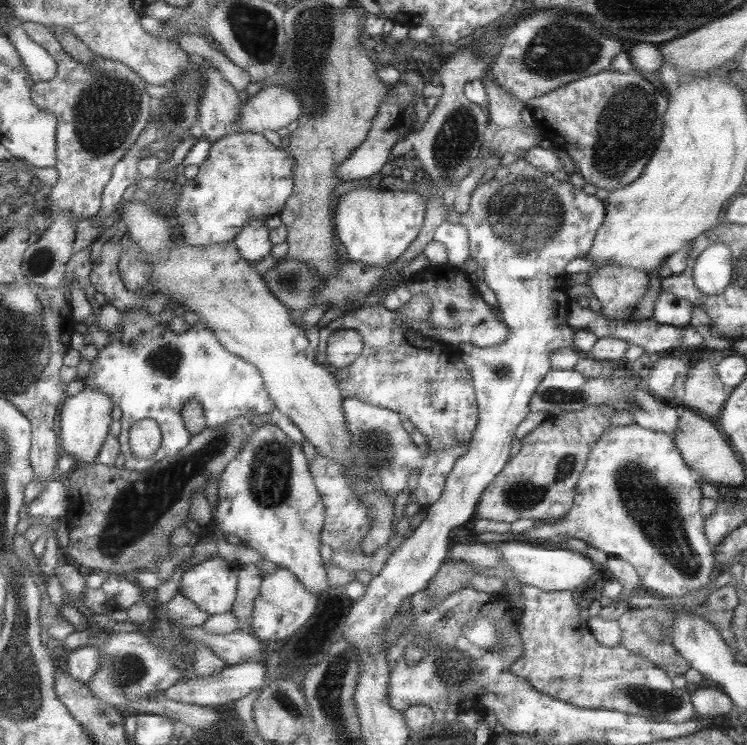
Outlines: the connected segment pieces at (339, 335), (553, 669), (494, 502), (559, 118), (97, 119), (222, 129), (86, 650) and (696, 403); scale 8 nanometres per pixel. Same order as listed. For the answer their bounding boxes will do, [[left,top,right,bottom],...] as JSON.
[[327,328,365,368],[510,586,694,724],[474,405,614,524],[526,70,668,193],[23,22,155,293],[198,59,244,144],[66,645,102,683],[683,357,728,418]]

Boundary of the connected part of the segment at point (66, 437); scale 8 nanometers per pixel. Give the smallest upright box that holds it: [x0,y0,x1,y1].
[60,388,114,464]

